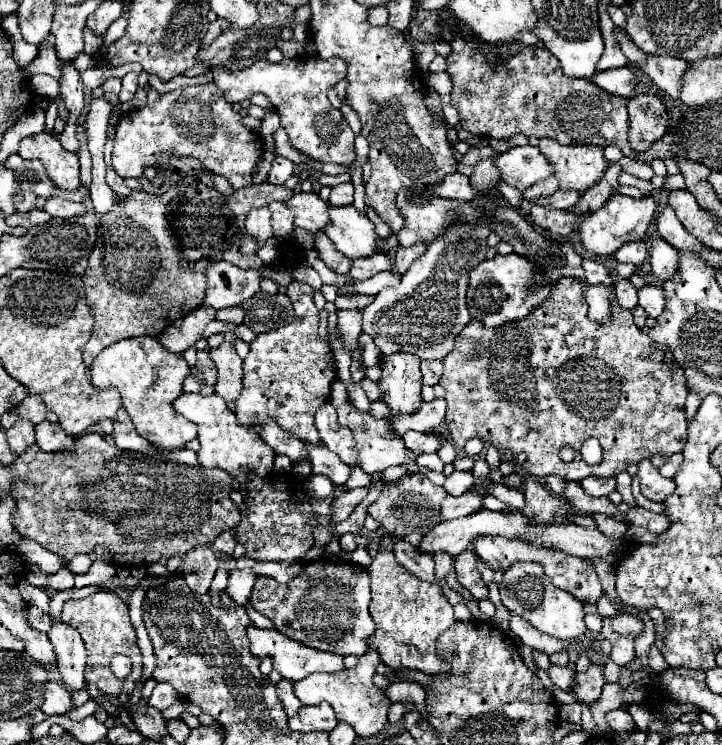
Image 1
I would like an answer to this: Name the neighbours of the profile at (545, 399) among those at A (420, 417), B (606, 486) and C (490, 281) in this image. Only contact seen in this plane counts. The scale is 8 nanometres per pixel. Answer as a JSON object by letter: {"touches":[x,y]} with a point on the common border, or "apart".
{"A":{"touches":[445,412]},"B":{"touches":[595,475]},"C":{"touches":[515,319]}}

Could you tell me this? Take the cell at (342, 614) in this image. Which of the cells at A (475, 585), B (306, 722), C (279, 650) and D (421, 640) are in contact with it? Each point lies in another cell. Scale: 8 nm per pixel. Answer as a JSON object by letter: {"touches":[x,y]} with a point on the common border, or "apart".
{"A":"apart","B":"apart","C":{"touches":[307,644]},"D":{"touches":[368,609]}}

